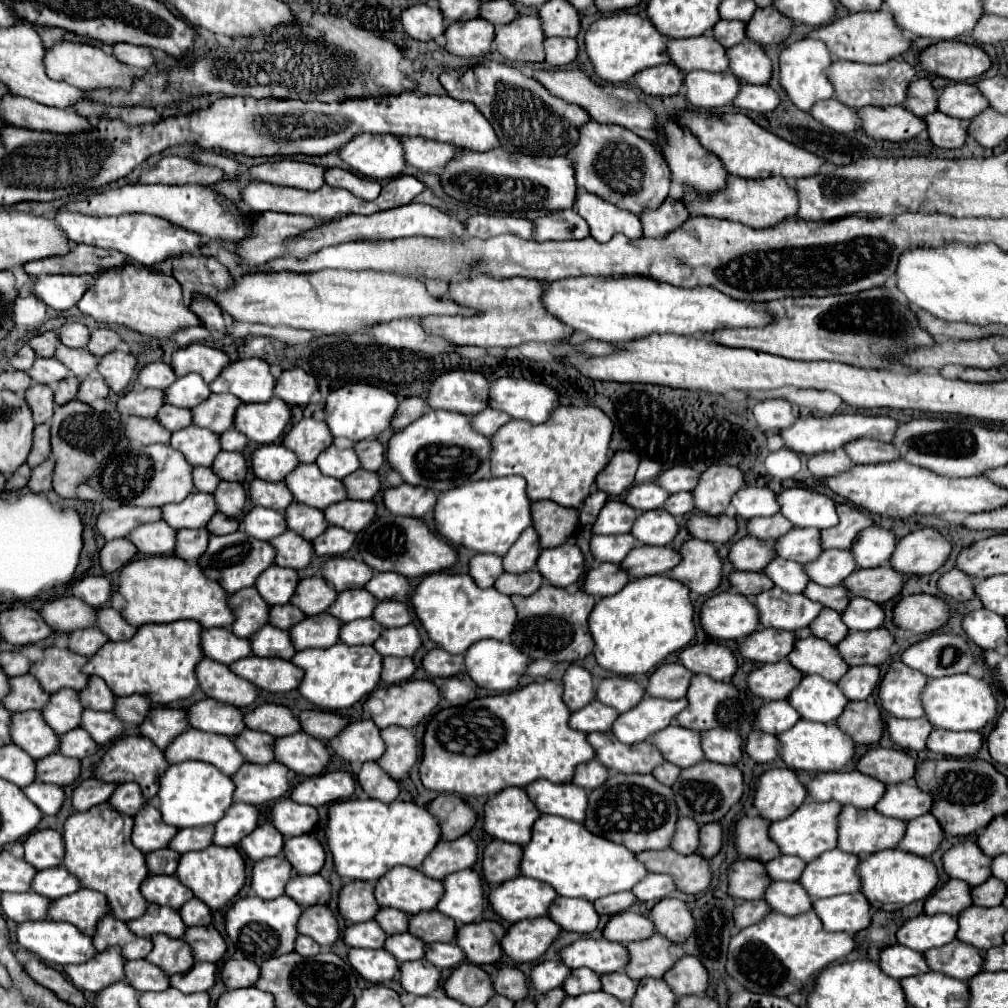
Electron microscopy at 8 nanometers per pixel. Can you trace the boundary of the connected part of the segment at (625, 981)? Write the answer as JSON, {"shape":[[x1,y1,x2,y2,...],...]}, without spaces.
{"shape":[[610,973,610,975,600,975,600,983,602,983,602,991,614,995,616,999,630,1001,634,997,634,987,636,983,630,981,630,977,626,973]]}

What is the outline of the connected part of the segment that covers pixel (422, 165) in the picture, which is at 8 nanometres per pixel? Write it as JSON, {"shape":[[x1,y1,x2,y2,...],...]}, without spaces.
{"shape":[[402,137,406,163,420,171,438,171,444,169,450,159,458,155,458,147,452,143,430,141,424,137]]}

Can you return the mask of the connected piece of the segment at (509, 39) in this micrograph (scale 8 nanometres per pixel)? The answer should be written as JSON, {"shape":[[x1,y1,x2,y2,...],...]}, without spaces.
{"shape":[[516,17,508,25,496,29,494,47,508,61,534,63,544,61,542,39,544,35,538,17]]}

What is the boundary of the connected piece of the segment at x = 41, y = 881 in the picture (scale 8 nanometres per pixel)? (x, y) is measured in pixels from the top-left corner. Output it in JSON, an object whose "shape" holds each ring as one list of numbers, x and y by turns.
{"shape":[[58,865,58,867,38,871,34,875,30,887,32,887,32,891,36,891,42,897,46,895,48,899,58,899,58,897,78,891,80,883,62,865]]}

